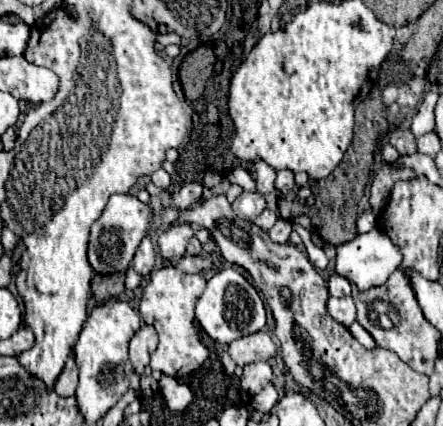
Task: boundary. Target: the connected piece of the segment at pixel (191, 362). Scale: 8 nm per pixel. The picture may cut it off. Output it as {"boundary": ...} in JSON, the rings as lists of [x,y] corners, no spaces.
{"boundary":[[[162,267],[160,271],[150,275],[150,281],[144,285],[144,295],[140,301],[140,315],[148,325],[154,325],[160,343],[152,353],[150,367],[174,379],[182,379],[196,371],[206,359],[208,349],[202,345],[198,337],[198,329],[194,325],[194,307],[198,297],[206,287],[204,275],[188,275],[176,267]]]}

